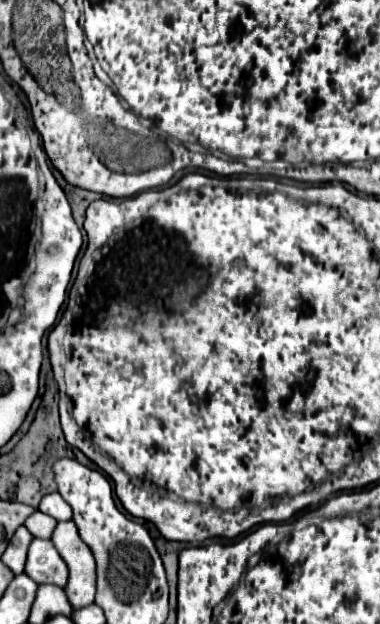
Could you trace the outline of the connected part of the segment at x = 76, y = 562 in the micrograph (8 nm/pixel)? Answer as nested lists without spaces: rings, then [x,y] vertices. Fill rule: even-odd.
[[[72,520],[58,522],[52,534],[52,544],[68,566],[68,582],[64,592],[72,608],[84,608],[94,602],[96,592],[96,564],[88,546],[80,540]]]

